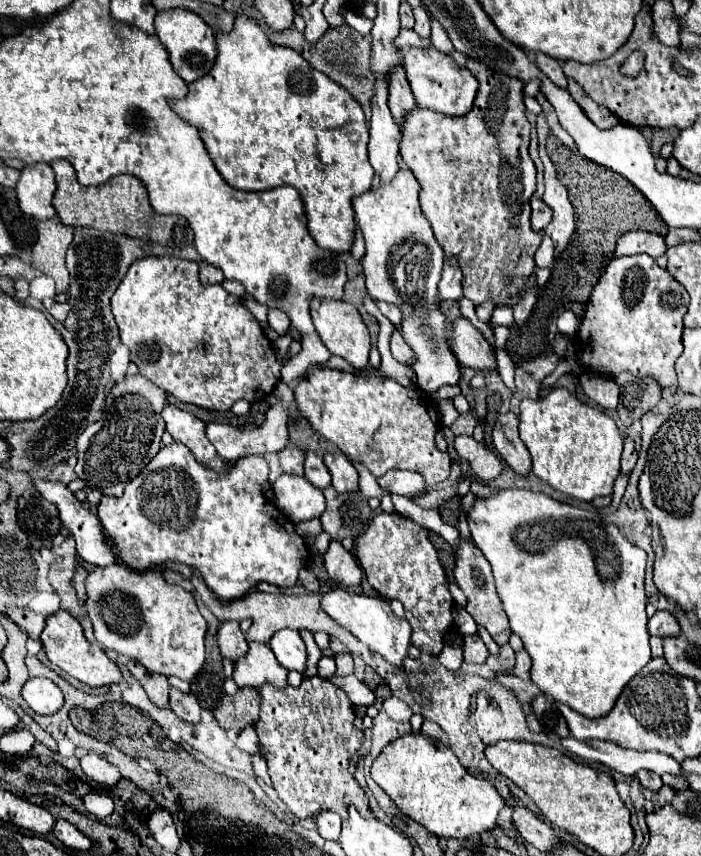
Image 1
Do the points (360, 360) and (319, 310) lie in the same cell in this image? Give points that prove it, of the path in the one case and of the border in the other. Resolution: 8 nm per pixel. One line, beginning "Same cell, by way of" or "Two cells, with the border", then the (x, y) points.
Same cell, by way of (354, 329)

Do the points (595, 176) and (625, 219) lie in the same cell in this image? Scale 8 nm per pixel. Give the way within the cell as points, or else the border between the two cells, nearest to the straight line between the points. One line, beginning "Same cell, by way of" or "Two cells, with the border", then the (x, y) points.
Same cell, by way of (610, 195)

